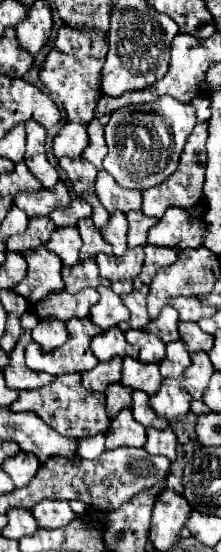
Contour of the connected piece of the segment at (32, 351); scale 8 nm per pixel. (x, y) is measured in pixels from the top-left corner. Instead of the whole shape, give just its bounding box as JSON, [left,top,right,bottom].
[25,318,101,374]

